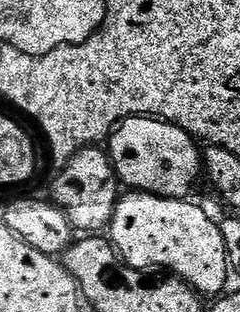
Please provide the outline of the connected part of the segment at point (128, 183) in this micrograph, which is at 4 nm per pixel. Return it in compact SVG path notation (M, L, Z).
M133 115L114 128L108 140L110 163L119 184L130 191L159 195L165 199L189 200L204 175L204 155L194 136L165 119Z

